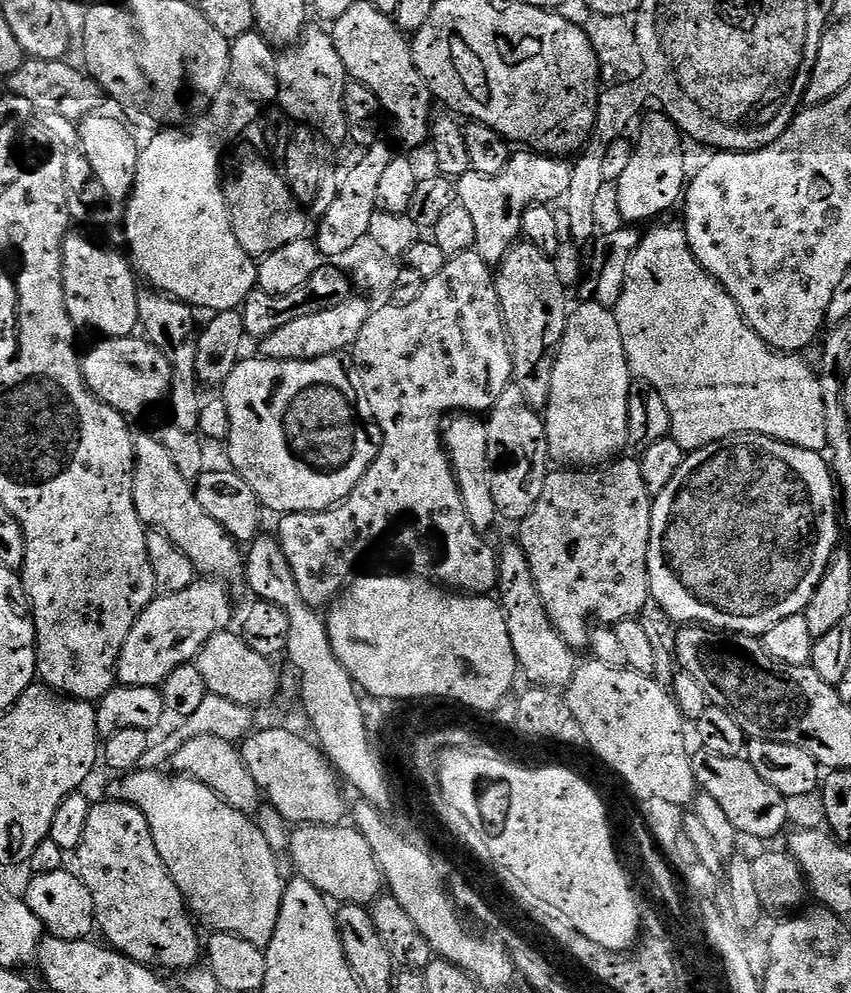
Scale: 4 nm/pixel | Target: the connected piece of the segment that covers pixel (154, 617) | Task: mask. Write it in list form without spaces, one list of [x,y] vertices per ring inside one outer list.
[[[204,578],[186,590],[161,595],[149,604],[145,612],[136,619],[136,625],[130,630],[120,655],[118,676],[125,685],[140,686],[145,682],[163,682],[176,668],[195,661],[210,637],[225,631],[231,625],[228,623],[232,620],[232,604],[228,601],[228,592],[216,584],[219,583],[215,579]]]

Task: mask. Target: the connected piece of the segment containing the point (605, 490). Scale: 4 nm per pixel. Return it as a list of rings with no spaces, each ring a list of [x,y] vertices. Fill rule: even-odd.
[[[617,459],[609,463],[603,470],[556,470],[545,479],[544,489],[538,498],[536,508],[523,525],[524,533],[518,537],[525,554],[530,562],[532,577],[538,586],[538,592],[544,603],[548,617],[561,636],[569,642],[577,642],[588,632],[588,619],[591,616],[601,616],[604,620],[619,622],[629,618],[639,617],[644,603],[650,600],[650,573],[648,574],[648,551],[652,548],[652,500],[653,493],[648,491],[648,484],[644,481],[644,469],[632,460]]]

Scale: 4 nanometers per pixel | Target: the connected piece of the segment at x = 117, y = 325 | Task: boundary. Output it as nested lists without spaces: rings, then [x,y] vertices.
[[[68,236],[64,243],[66,308],[77,329],[89,328],[92,332],[101,332],[104,338],[128,338],[142,320],[138,308],[137,273],[127,259],[124,261],[116,253],[119,251],[105,247],[91,244],[84,236]]]

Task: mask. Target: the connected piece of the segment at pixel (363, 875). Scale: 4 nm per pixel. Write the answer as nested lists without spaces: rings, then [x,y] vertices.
[[[332,826],[323,830],[297,831],[292,838],[291,855],[298,861],[299,867],[300,864],[304,867],[303,879],[309,880],[325,897],[344,904],[371,905],[381,895],[382,869],[376,863],[376,856],[364,836],[356,834],[351,840],[336,831],[340,830]]]

